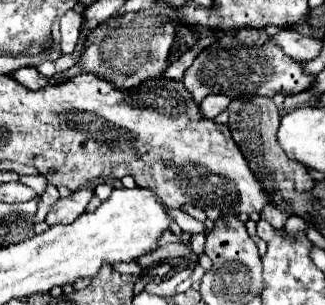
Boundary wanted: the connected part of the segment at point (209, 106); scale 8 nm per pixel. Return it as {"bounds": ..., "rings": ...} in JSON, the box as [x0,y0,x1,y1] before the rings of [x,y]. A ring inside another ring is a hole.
{"bounds":[199,95,231,119],"rings":[[[207,95],[199,107],[201,107],[201,113],[207,117],[207,119],[215,119],[223,109],[227,109],[227,105],[231,103],[229,97],[223,97],[223,95]]]}

